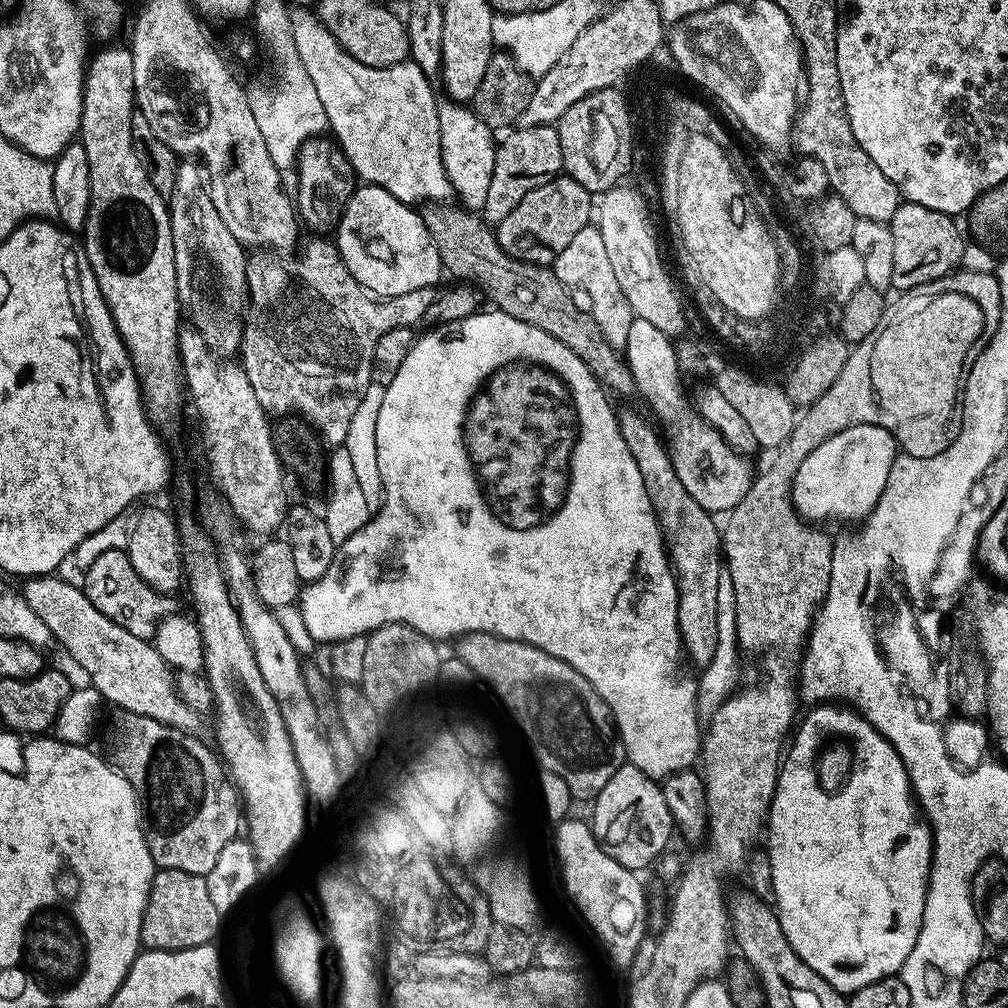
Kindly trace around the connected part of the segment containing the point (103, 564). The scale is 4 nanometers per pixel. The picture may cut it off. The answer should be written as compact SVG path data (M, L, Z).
M106 550L106 554L98 554L94 562L83 573L82 587L86 598L106 614L118 626L130 630L130 634L138 634L138 638L152 640L160 620L173 611L171 595L155 592L149 584L138 578L138 570L130 566L130 558L124 550Z

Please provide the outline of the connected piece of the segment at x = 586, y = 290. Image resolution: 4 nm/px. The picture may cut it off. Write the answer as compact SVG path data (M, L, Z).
M589 226L578 230L578 234L574 234L574 238L567 244L566 250L558 254L554 271L577 306L586 314L590 314L594 322L598 322L598 330L602 330L606 342L624 350L633 320L632 307L630 302L626 302L626 294L622 294L622 286L618 286L618 277L610 266L610 258L606 254L606 246L602 243L599 227Z

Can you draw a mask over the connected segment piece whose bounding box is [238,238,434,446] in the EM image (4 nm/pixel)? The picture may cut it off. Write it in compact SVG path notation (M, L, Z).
M312 239L316 240L310 241L304 249L302 249L303 247L299 249L299 252L301 251L300 256L292 256L296 254L288 250L256 250L247 257L246 282L248 283L248 298L244 313L244 333L242 334L238 360L239 363L244 365L246 378L250 378L250 386L254 386L254 395L258 397L258 402L262 402L265 412L276 418L284 418L295 413L295 415L307 420L312 425L313 429L318 433L319 439L325 445L328 443L329 446L337 446L343 444L346 434L350 430L350 421L354 419L354 410L358 410L358 402L362 402L362 394L366 394L368 387L373 384L372 359L374 358L374 346L378 346L382 334L386 334L398 326L412 328L416 326L416 323L419 325L426 314L426 306L430 306L434 292L432 288L424 288L411 290L408 294L399 294L398 297L380 299L379 296L368 292L350 274L346 262L340 257L339 250L331 239Z

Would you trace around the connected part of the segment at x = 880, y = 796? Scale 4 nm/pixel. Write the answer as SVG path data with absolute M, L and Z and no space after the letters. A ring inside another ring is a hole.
M824 708L824 709L821 709L821 710L816 710L816 711L813 711L813 712L816 712L816 713L814 713L814 714L813 714L813 716L812 716L812 720L810 720L810 721L808 721L808 722L807 722L807 723L806 723L806 724L805 724L805 726L804 726L804 728L802 728L802 729L800 729L800 730L799 730L799 728L798 728L798 729L797 729L797 732L796 732L796 735L797 735L797 734L798 734L798 736L797 736L797 738L796 738L796 741L794 741L794 740L795 740L795 738L794 738L794 739L793 739L793 740L792 740L792 741L791 741L791 744L790 744L790 747L789 747L789 748L788 748L788 749L787 749L787 752L786 752L786 755L785 755L785 756L784 756L784 757L783 757L783 760L782 760L782 763L781 763L781 765L780 765L780 777L779 777L779 778L778 778L778 782L777 782L777 783L776 783L776 793L775 793L775 794L774 794L774 798L773 798L773 799L772 799L772 806L771 806L771 808L769 808L769 810L768 810L768 823L767 823L767 825L766 825L766 844L767 844L767 840L768 840L768 849L766 849L766 855L767 855L767 857L768 857L768 860L769 860L769 861L770 861L770 862L771 862L771 866L772 866L772 873L773 873L773 874L774 874L774 890L775 890L775 891L776 891L776 899L775 899L775 901L774 901L774 907L775 907L775 909L776 909L776 911L777 911L777 912L779 912L779 913L780 913L780 921L781 921L781 922L782 922L782 930L786 930L786 938L790 938L790 946L794 946L794 950L795 950L795 951L796 951L796 952L797 952L797 953L798 953L798 954L799 954L799 955L800 955L800 957L801 957L801 958L802 958L802 962L806 962L806 966L810 966L810 970L814 970L814 971L815 971L815 972L817 972L817 973L818 973L818 974L822 974L822 978L826 978L826 982L830 982L830 986L834 986L834 987L835 987L835 988L837 988L837 990L838 990L838 991L839 991L839 992L842 992L842 993L845 993L845 994L851 994L851 993L854 993L854 992L857 992L857 991L858 991L858 990L862 990L862 986L870 986L870 985L871 985L871 984L873 984L873 983L874 983L874 982L878 982L878 981L879 981L879 980L881 980L881 979L882 979L882 978L886 978L886 977L887 977L887 976L895 976L895 975L897 975L897 973L899 973L899 971L900 971L900 969L901 969L901 968L903 968L903 966L904 966L904 963L905 963L905 962L906 962L906 958L910 958L910 950L914 950L914 942L918 942L918 934L919 934L919 933L920 933L920 931L921 931L921 930L922 930L922 914L923 914L923 913L924 913L924 907L925 907L925 906L926 906L926 894L927 894L927 893L928 893L928 876L929 876L929 874L930 874L930 873L932 873L932 830L931 830L931 828L929 828L929 827L928 827L928 825L927 825L927 823L925 823L925 821L924 821L924 820L923 820L923 819L922 819L922 813L921 813L921 811L920 811L920 809L919 809L919 807L918 807L918 805L917 805L917 802L916 802L916 797L915 797L915 796L913 796L913 795L912 795L912 783L911 783L911 782L910 782L910 778L909 778L909 777L908 777L908 771L907 771L907 770L906 770L906 766L905 766L905 765L904 765L904 763L903 763L903 762L902 762L902 758L898 758L898 750L894 750L894 746L893 746L893 745L892 745L892 744L891 744L891 743L890 743L890 742L889 742L889 740L887 740L887 738L885 738L885 736L883 736L883 735L882 735L882 734L878 734L878 730L874 730L874 726L870 726L870 725L869 725L869 723L868 723L868 722L867 722L867 721L866 721L866 719L865 719L865 718L864 718L864 716L863 716L863 715L861 715L861 714L860 714L860 713L857 713L857 712L856 712L856 713L852 713L852 712L850 712L850 714L848 714L848 713L846 713L846 712L834 712L834 711L832 711L832 710L826 710L826 709L827 709L827 708ZM829 742L847 742L847 743L848 743L848 744L849 744L849 745L851 745L851 747L852 747L852 773L850 773L850 775L849 775L849 778L848 778L848 781L847 781L847 782L846 782L846 784L845 784L845 785L844 785L844 786L842 786L842 788L841 788L841 789L840 789L840 790L838 790L838 791L837 791L837 792L836 792L836 793L835 793L835 792L833 792L833 791L827 791L827 790L824 790L824 789L823 789L823 788L822 788L822 784L821 784L821 782L820 782L820 781L819 781L819 774L818 774L818 772L817 772L817 763L818 763L818 757L819 757L819 756L820 756L820 755L821 755L821 752L822 752L822 749L823 749L823 748L824 748L824 747L825 747L825 745L827 745L827 744L828 744L828 743L829 743Z

